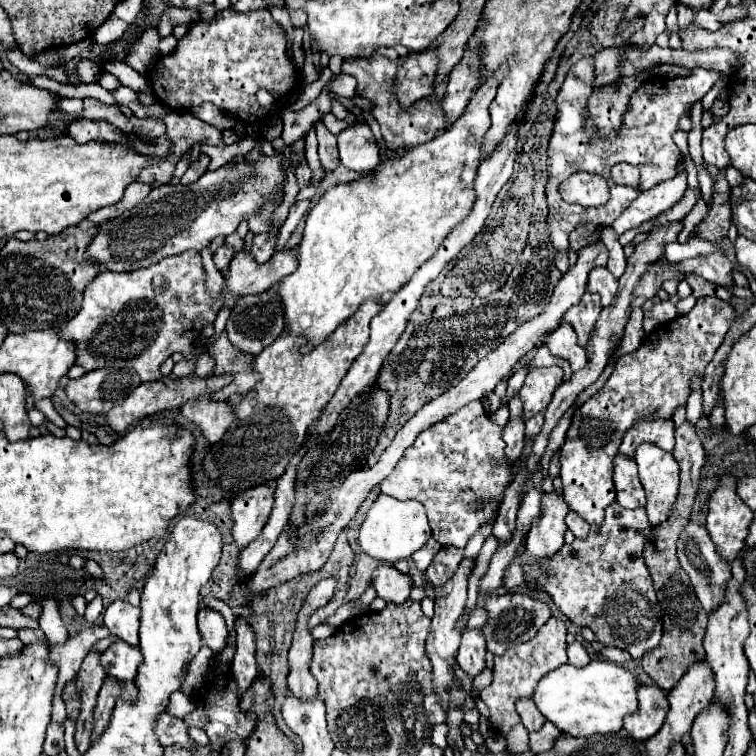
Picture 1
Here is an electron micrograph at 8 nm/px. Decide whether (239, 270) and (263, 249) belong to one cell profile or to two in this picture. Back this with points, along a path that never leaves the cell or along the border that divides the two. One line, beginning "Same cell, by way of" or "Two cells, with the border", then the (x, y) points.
Two cells, with the border (250, 251), (258, 263), (264, 264), (270, 260), (270, 257), (277, 250)

